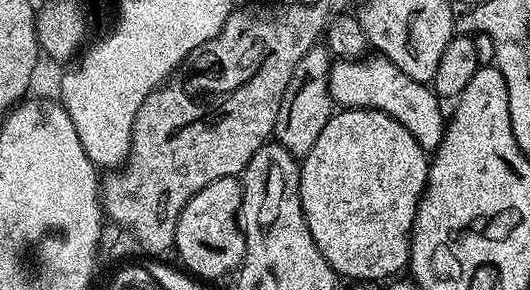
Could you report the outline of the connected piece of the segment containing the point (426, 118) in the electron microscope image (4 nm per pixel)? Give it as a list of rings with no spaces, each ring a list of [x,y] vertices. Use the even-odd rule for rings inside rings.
[[[371,56],[336,61],[329,71],[329,91],[336,105],[346,109],[377,110],[391,115],[419,141],[427,154],[437,150],[445,134],[445,114],[441,112],[440,99],[426,84],[407,76],[388,58]]]

